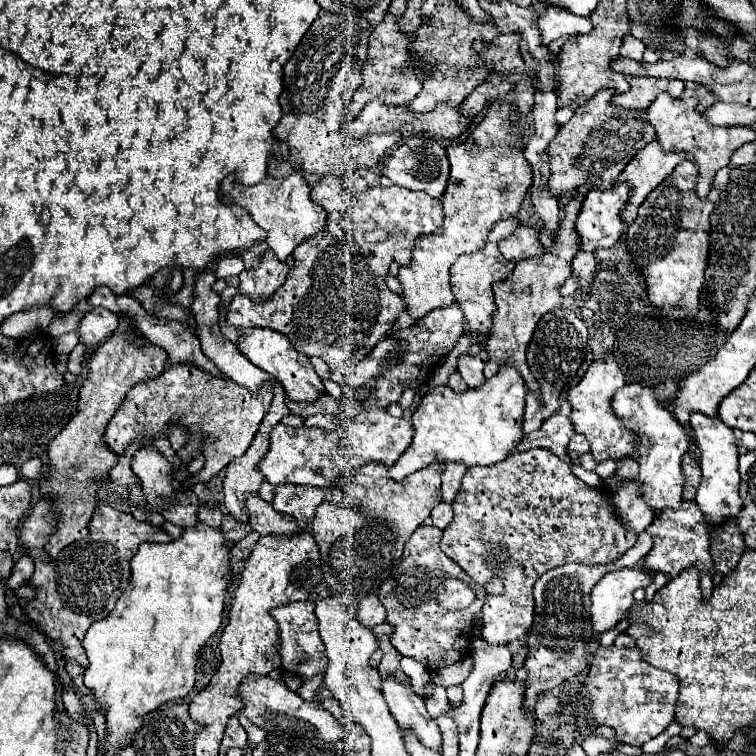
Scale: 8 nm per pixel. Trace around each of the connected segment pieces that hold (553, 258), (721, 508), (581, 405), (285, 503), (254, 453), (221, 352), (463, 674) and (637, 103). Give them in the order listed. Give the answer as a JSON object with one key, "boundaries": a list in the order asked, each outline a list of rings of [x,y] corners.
{"boundaries":[[[[582,187],[580,193],[576,197],[572,197],[570,203],[566,205],[566,209],[564,209],[566,219],[560,221],[560,229],[554,235],[552,251],[544,251],[544,255],[540,259],[534,257],[534,259],[518,261],[516,267],[514,267],[514,273],[506,281],[494,285],[498,309],[494,313],[494,317],[492,317],[494,319],[494,327],[492,327],[492,333],[490,333],[488,341],[486,341],[490,359],[486,363],[484,375],[486,375],[486,379],[490,379],[492,375],[496,375],[496,371],[500,371],[500,367],[504,367],[504,363],[508,363],[508,365],[516,367],[516,371],[520,371],[526,387],[530,391],[536,391],[538,399],[540,399],[540,387],[538,387],[534,375],[530,373],[530,369],[526,365],[526,349],[528,349],[528,343],[532,339],[532,333],[534,333],[536,323],[540,321],[540,317],[562,305],[560,285],[572,275],[570,261],[574,259],[574,255],[578,251],[578,233],[574,229],[574,223],[576,223],[578,211],[582,207],[584,193],[586,193],[586,189]]],[[[702,413],[690,415],[690,427],[694,431],[694,441],[702,453],[700,469],[702,469],[702,481],[698,487],[696,503],[700,511],[704,513],[704,521],[710,527],[722,525],[728,519],[736,519],[742,507],[742,499],[738,495],[740,487],[740,475],[738,475],[738,453],[736,453],[736,439],[732,435],[732,429],[722,423],[718,417],[706,417]]],[[[608,355],[602,363],[592,363],[586,371],[584,379],[568,389],[568,401],[572,405],[570,421],[574,425],[574,431],[584,435],[590,441],[590,455],[596,463],[602,463],[606,459],[620,461],[624,457],[630,457],[636,447],[636,435],[624,427],[624,423],[612,415],[612,395],[626,385],[624,373],[620,371],[620,365],[616,363],[616,357]]],[[[280,485],[276,487],[276,497],[272,507],[280,511],[280,515],[292,519],[310,519],[316,507],[324,501],[340,503],[342,493],[338,489],[320,489],[320,487],[300,487],[300,485]]],[[[274,383],[274,399],[272,399],[272,407],[270,407],[270,413],[266,413],[266,417],[262,419],[262,423],[260,423],[260,429],[258,429],[258,433],[256,433],[256,437],[252,439],[252,445],[248,447],[248,451],[244,453],[244,455],[240,455],[240,457],[236,457],[228,467],[226,467],[226,477],[224,477],[224,483],[222,483],[222,493],[224,493],[224,507],[226,507],[226,513],[228,515],[232,515],[236,521],[240,521],[240,523],[244,523],[244,521],[248,521],[248,509],[246,509],[246,499],[250,497],[250,495],[258,495],[258,491],[260,491],[260,485],[262,485],[262,481],[264,481],[264,477],[256,471],[256,465],[260,463],[260,459],[266,455],[266,451],[268,451],[268,439],[270,439],[270,431],[272,431],[272,427],[274,425],[278,425],[280,423],[280,419],[282,417],[286,417],[286,415],[290,415],[290,411],[288,411],[288,407],[286,407],[286,395],[284,395],[284,389],[280,387],[280,383]]],[[[204,271],[196,277],[196,283],[194,283],[194,303],[192,303],[192,313],[194,313],[194,319],[198,323],[198,337],[200,337],[200,343],[202,343],[202,351],[204,355],[224,373],[228,375],[234,383],[246,387],[248,391],[256,393],[262,389],[264,383],[274,383],[272,375],[268,377],[262,369],[258,369],[256,365],[252,365],[242,353],[240,349],[230,343],[222,333],[220,333],[220,327],[218,327],[218,303],[220,303],[220,297],[218,293],[212,291],[212,285],[214,285],[216,277],[212,271]]],[[[464,657],[460,663],[434,671],[432,681],[434,681],[434,685],[442,685],[442,687],[460,685],[470,675],[470,671],[472,671],[472,657]]],[[[630,77],[630,91],[614,95],[612,103],[626,109],[648,109],[660,93],[680,97],[684,83],[676,79],[652,79],[652,77]]]]}

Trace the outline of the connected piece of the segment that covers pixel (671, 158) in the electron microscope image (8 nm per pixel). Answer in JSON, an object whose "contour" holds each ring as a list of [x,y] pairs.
{"contour":[[[658,141],[648,143],[648,147],[644,147],[644,151],[640,151],[636,159],[628,163],[628,167],[620,173],[620,179],[616,179],[614,183],[614,185],[620,185],[620,183],[630,185],[628,203],[626,203],[628,207],[620,213],[620,219],[624,223],[632,223],[646,195],[654,187],[658,187],[672,173],[672,169],[684,159],[686,159],[684,153],[668,153],[660,147]]]}

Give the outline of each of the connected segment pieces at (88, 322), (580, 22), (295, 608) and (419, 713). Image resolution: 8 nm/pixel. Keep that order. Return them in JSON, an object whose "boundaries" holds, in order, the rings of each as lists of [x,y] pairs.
{"boundaries":[[[[96,307],[88,315],[84,315],[84,319],[82,319],[80,327],[78,327],[80,341],[86,347],[100,345],[118,329],[118,323],[120,323],[120,315],[116,315],[116,313],[108,311],[108,309]]],[[[550,7],[544,11],[544,15],[538,15],[536,27],[540,31],[544,45],[548,45],[550,41],[564,37],[564,35],[574,37],[574,35],[584,35],[584,33],[592,31],[590,17],[578,17],[566,9],[558,9],[558,7]]],[[[296,601],[284,607],[272,609],[272,617],[278,621],[280,627],[280,655],[282,655],[282,667],[290,673],[300,675],[302,679],[308,679],[312,675],[324,673],[328,659],[324,655],[324,643],[318,635],[318,619],[314,615],[314,605],[312,601]]],[[[388,677],[382,681],[382,693],[392,717],[402,731],[414,733],[424,747],[436,751],[442,749],[442,733],[438,725],[430,719],[424,699],[412,691],[412,685],[402,685],[394,681],[394,677]]]]}

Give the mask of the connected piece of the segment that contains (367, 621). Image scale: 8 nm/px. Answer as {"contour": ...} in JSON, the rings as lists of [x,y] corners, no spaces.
{"contour":[[[368,595],[358,603],[356,609],[356,621],[360,621],[364,627],[372,629],[374,625],[380,625],[386,621],[386,609],[382,607],[378,595]]]}

